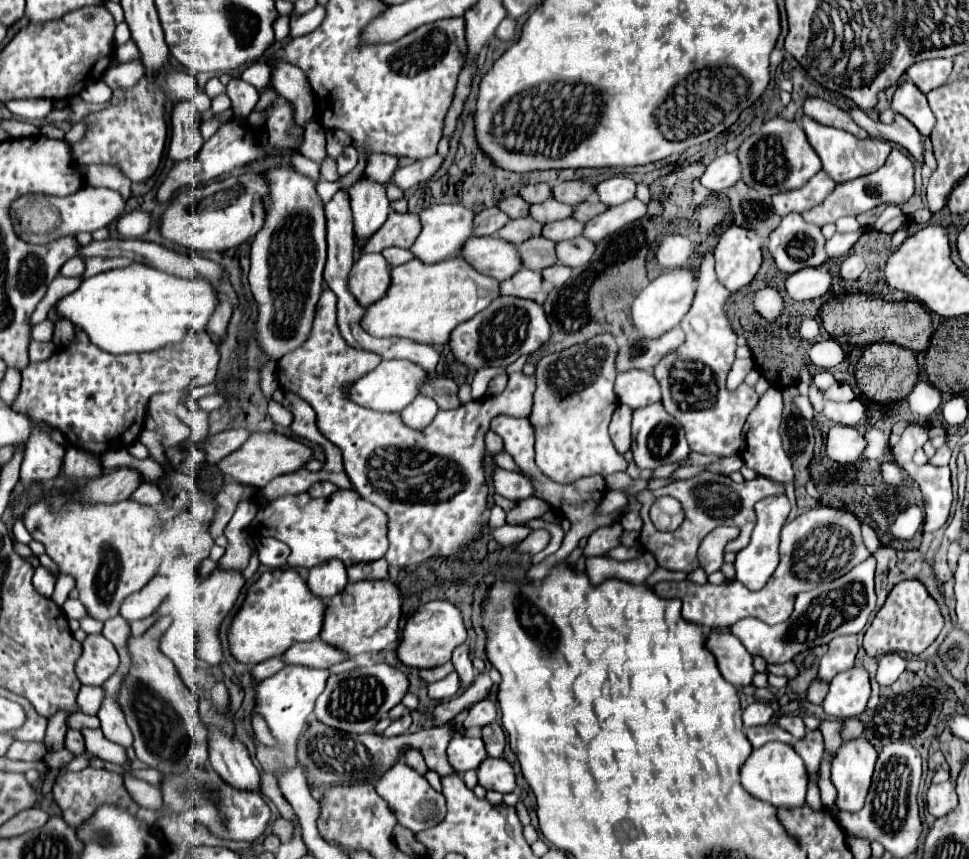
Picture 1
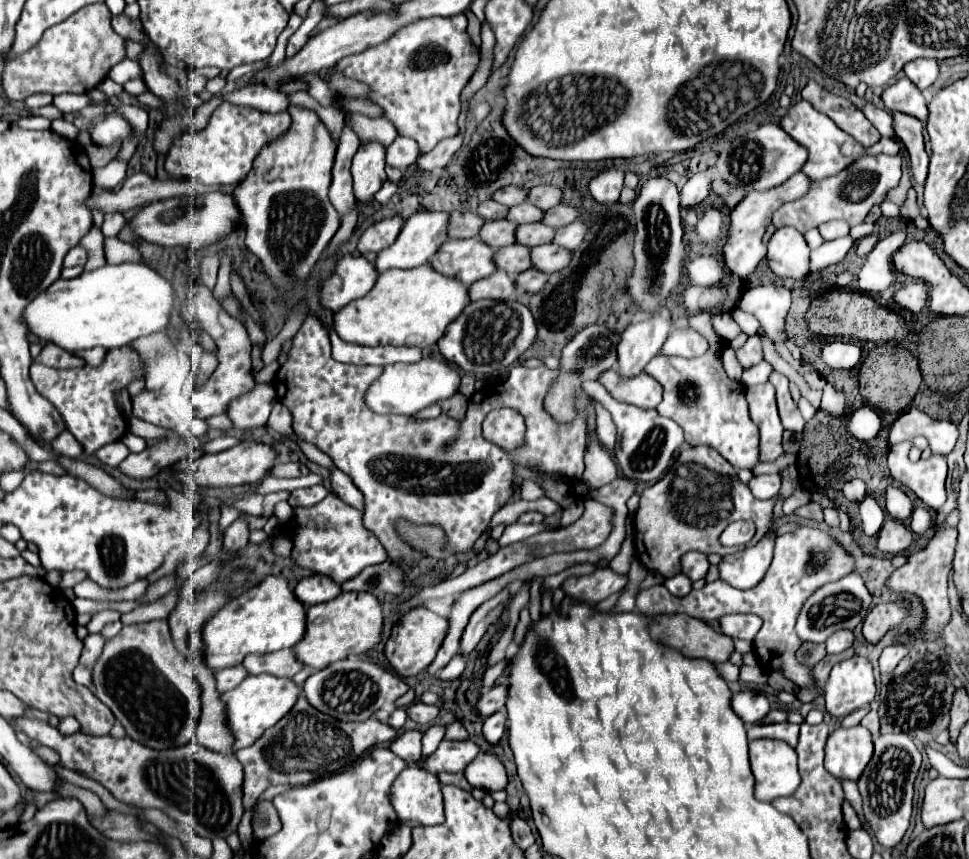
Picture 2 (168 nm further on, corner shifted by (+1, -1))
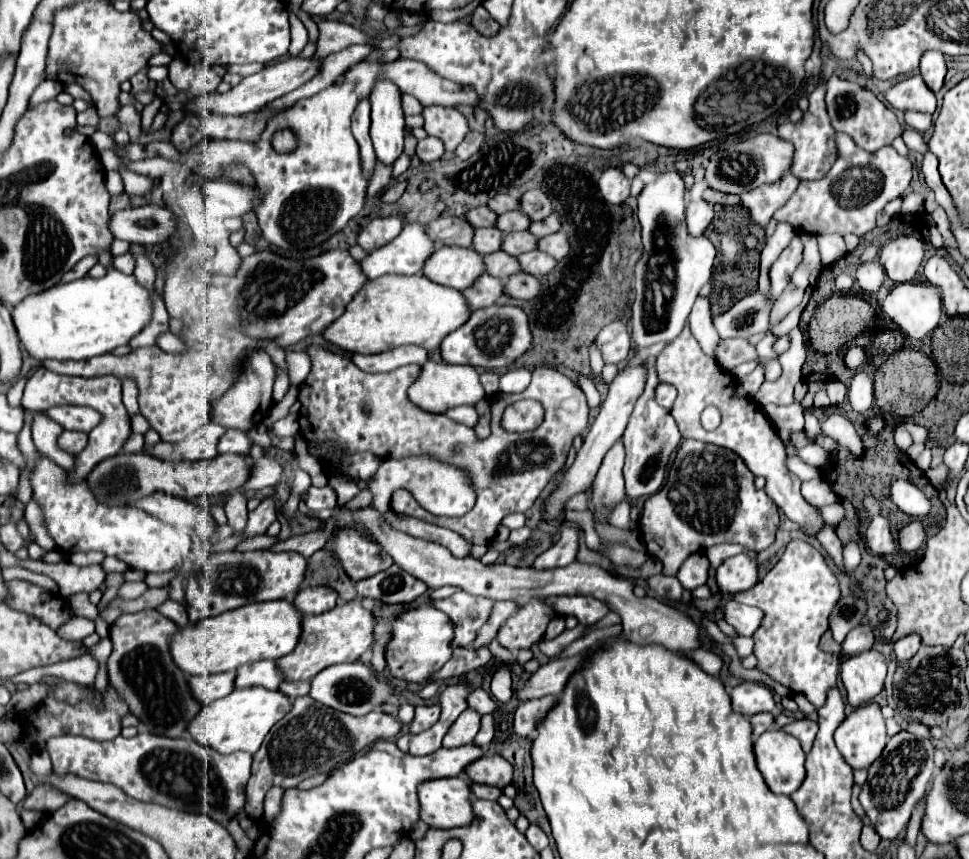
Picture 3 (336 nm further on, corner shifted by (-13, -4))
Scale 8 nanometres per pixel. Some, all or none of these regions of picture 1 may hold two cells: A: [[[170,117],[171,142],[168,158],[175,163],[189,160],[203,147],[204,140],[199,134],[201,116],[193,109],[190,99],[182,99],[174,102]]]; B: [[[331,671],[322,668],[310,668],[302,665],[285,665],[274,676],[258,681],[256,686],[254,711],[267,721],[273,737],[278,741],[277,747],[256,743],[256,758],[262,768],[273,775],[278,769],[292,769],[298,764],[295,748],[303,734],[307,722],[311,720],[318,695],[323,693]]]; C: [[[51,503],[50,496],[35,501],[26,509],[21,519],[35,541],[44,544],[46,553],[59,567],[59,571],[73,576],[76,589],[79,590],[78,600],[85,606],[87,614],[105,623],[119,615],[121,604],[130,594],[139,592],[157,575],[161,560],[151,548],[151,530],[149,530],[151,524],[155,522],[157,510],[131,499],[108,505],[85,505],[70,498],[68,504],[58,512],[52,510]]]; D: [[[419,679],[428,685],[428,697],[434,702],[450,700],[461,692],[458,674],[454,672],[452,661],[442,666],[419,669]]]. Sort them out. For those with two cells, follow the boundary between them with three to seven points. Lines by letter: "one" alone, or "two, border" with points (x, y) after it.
A: one
B: one
C: one
D: two, border (453, 671), (440, 680), (427, 684)

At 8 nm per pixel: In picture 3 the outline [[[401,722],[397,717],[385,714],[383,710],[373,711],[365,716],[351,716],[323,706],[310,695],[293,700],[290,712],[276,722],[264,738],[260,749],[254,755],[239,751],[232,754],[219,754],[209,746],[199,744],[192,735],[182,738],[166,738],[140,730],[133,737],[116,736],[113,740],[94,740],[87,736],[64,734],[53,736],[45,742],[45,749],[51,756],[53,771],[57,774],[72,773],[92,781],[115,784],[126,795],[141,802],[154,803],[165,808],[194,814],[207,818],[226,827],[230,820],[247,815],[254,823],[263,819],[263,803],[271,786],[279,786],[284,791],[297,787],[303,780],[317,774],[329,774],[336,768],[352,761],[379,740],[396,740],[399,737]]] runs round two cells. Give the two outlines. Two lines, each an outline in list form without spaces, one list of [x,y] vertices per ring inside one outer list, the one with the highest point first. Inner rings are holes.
[[[310,695],[294,699],[290,712],[272,726],[270,733],[264,738],[260,749],[253,755],[251,776],[246,785],[247,802],[245,815],[250,820],[253,820],[254,823],[261,821],[264,814],[264,799],[271,786],[279,786],[286,791],[286,789],[297,787],[303,780],[311,776],[313,777],[317,774],[327,775],[336,768],[348,763],[348,761],[352,761],[361,752],[365,752],[374,742],[379,742],[379,740],[396,740],[399,737],[401,728],[401,722],[397,720],[397,717],[385,714],[383,710],[373,711],[365,714],[365,716],[357,717],[333,710],[328,706],[323,706],[320,702],[312,699]]]
[[[143,730],[133,737],[119,735],[113,740],[104,741],[73,734],[53,736],[46,740],[45,749],[51,756],[53,771],[57,774],[72,773],[88,780],[115,784],[130,798],[141,802],[154,803],[181,812],[206,815],[223,827],[226,827],[230,820],[245,815],[246,785],[250,780],[253,761],[253,755],[247,752],[219,754],[213,748],[199,744],[192,735],[174,739]]]

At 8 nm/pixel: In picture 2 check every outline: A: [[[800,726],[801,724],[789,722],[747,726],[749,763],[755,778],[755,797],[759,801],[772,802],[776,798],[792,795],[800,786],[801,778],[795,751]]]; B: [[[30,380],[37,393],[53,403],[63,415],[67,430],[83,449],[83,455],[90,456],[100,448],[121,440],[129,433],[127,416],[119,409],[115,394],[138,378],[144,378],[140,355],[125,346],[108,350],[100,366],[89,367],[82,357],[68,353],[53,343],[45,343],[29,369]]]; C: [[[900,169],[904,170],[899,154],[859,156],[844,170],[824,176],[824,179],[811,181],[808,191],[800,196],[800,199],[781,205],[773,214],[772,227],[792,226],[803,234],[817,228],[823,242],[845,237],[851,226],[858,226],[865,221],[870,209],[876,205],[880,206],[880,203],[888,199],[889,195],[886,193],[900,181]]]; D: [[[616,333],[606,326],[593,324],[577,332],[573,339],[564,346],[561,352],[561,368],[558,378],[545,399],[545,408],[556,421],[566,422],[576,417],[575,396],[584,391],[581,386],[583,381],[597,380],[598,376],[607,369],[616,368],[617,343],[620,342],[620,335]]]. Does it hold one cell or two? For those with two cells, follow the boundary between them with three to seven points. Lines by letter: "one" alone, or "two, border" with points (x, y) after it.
A: two, border (749, 740), (761, 737), (777, 738), (784, 740), (794, 748)
B: two, border (34, 361), (56, 369), (79, 367), (84, 363)
C: two, border (850, 226), (841, 219), (830, 219), (823, 222), (817, 228)
D: one

